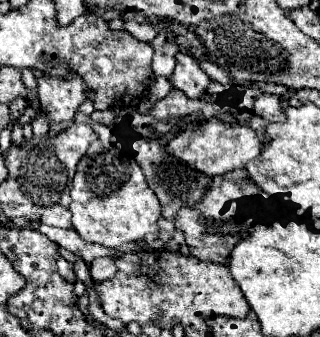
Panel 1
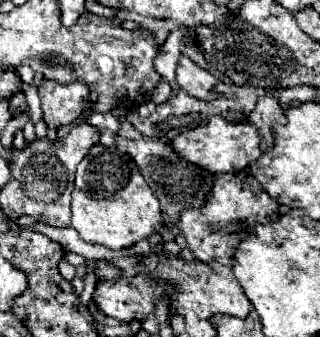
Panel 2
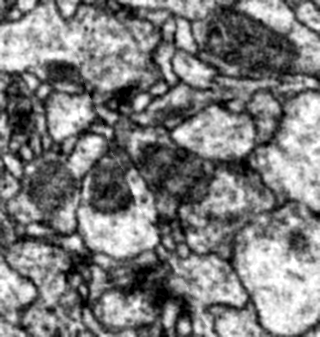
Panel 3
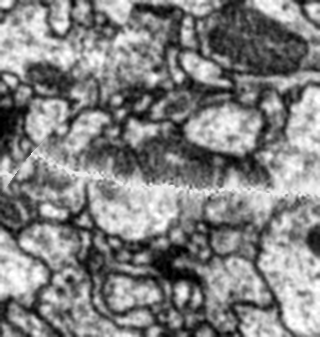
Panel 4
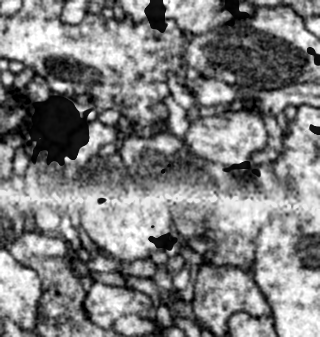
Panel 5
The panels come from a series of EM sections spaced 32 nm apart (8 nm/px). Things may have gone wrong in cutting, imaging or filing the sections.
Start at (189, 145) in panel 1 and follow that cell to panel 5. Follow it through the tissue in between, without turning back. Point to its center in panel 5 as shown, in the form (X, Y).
(230, 139)

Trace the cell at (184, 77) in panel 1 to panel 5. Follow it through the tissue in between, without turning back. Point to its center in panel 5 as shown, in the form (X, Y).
(206, 90)

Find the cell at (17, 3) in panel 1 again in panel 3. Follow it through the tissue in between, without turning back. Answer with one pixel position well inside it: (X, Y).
(28, 0)

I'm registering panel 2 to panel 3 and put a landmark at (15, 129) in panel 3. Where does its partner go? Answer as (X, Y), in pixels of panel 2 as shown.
(9, 120)

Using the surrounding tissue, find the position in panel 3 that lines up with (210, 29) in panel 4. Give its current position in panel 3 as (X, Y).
(204, 33)

